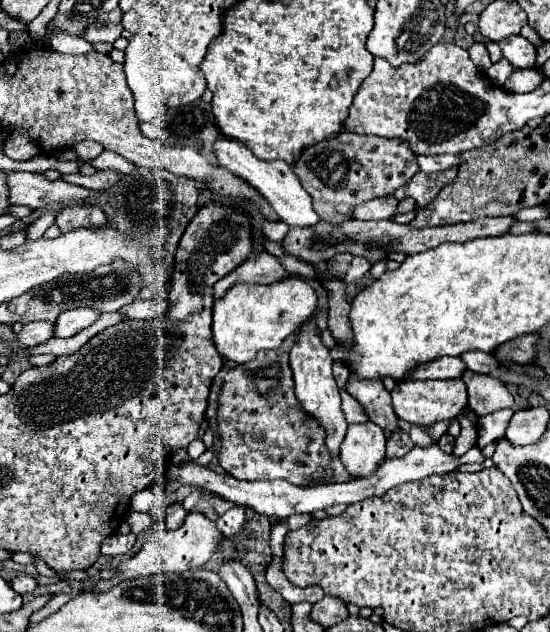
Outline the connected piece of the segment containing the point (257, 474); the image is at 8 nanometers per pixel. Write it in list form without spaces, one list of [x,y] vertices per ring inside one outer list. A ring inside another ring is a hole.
[[[295,330],[279,348],[275,350],[261,350],[255,358],[255,362],[247,362],[247,364],[239,364],[237,368],[229,370],[225,374],[225,384],[223,384],[223,390],[221,390],[221,396],[219,396],[219,408],[217,408],[217,424],[219,424],[219,434],[221,434],[221,440],[219,440],[219,464],[237,480],[271,480],[271,478],[285,478],[297,486],[301,486],[303,478],[309,478],[311,474],[317,474],[319,470],[323,470],[323,466],[327,466],[327,450],[323,446],[323,430],[319,430],[319,424],[317,422],[311,422],[311,418],[307,418],[303,414],[303,408],[299,406],[299,402],[295,402],[295,394],[293,394],[293,374],[291,374],[291,368],[289,368],[289,350],[295,346],[295,336],[297,336],[299,330]]]

